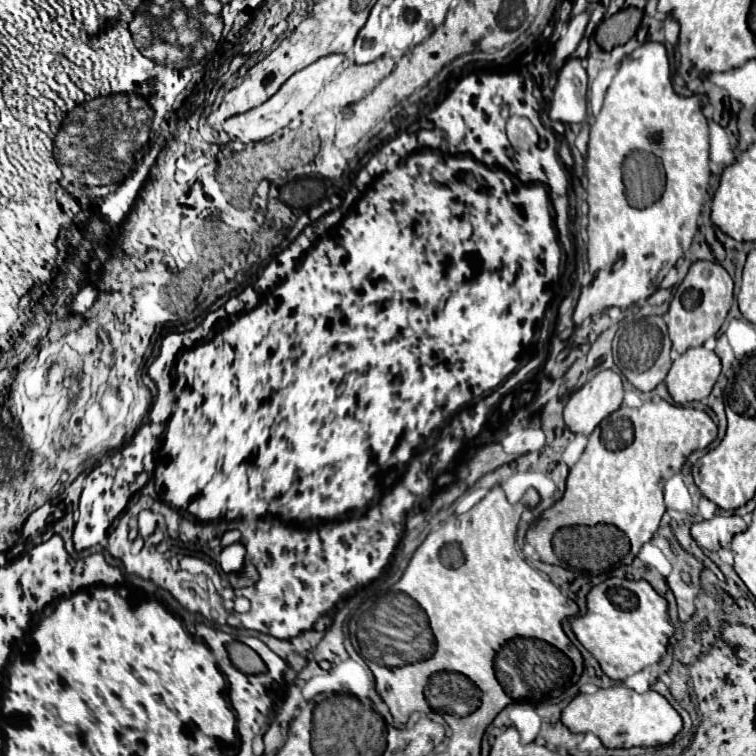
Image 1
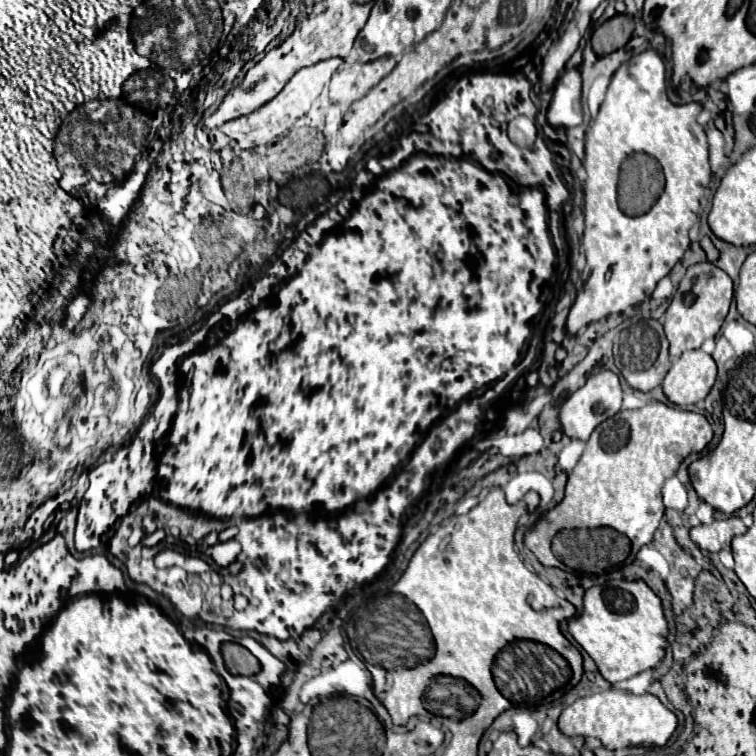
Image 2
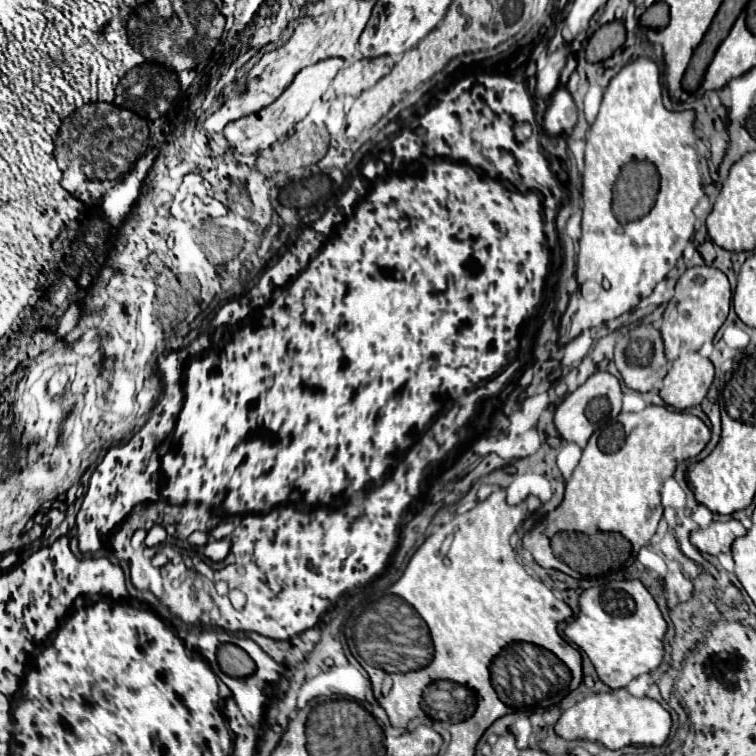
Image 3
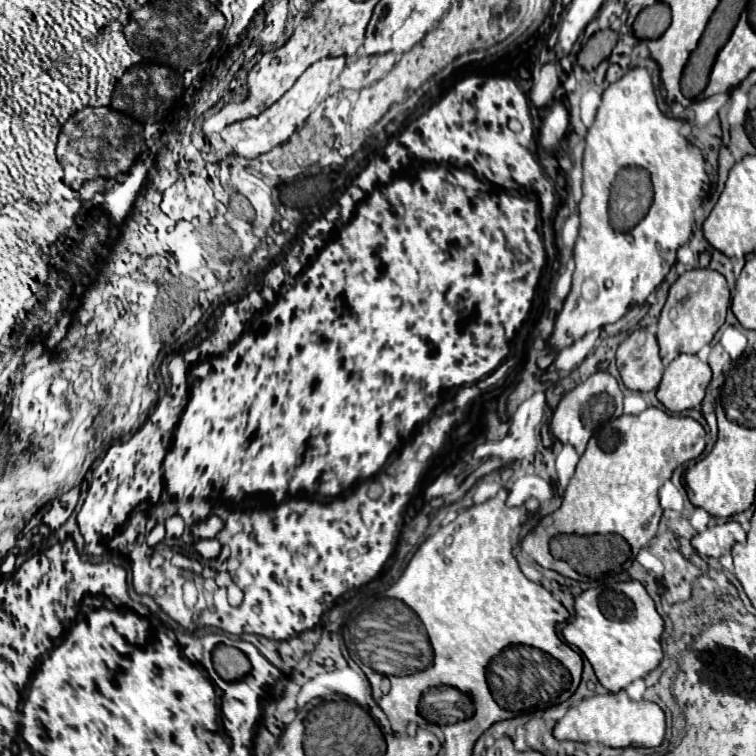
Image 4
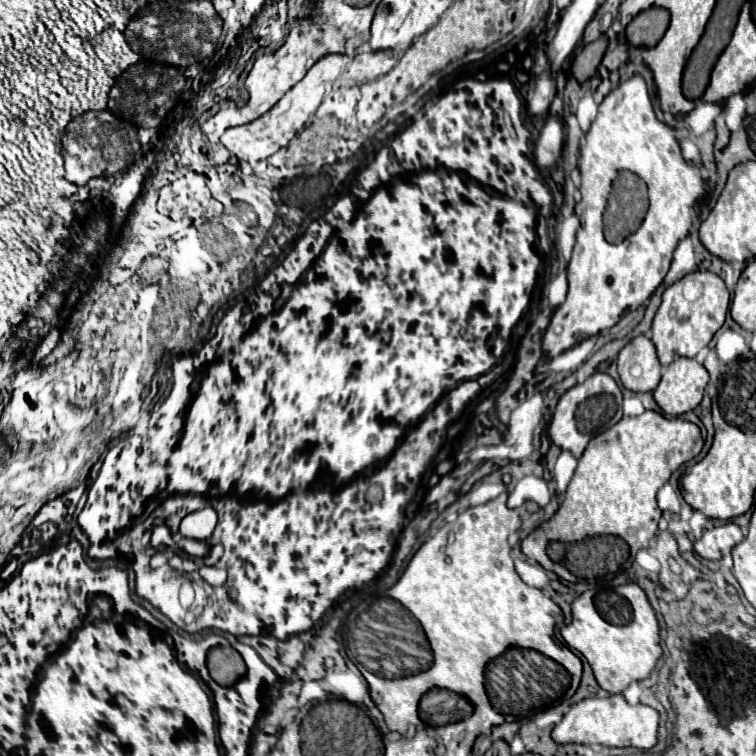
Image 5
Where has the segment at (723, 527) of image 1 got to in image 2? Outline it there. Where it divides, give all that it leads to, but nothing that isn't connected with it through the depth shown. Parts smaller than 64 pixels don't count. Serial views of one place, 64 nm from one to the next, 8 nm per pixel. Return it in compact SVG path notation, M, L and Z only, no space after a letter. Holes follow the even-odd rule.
M732 516L728 520L714 520L712 524L696 526L690 530L690 538L698 544L700 550L708 552L720 552L728 550L734 536L740 536L746 532L746 526L740 518Z

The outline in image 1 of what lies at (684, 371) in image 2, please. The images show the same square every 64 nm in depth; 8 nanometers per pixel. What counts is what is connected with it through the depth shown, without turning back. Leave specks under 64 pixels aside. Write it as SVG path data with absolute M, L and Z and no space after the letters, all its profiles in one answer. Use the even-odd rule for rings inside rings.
M690 348L672 362L666 388L676 404L704 400L720 374L720 360L706 348Z

